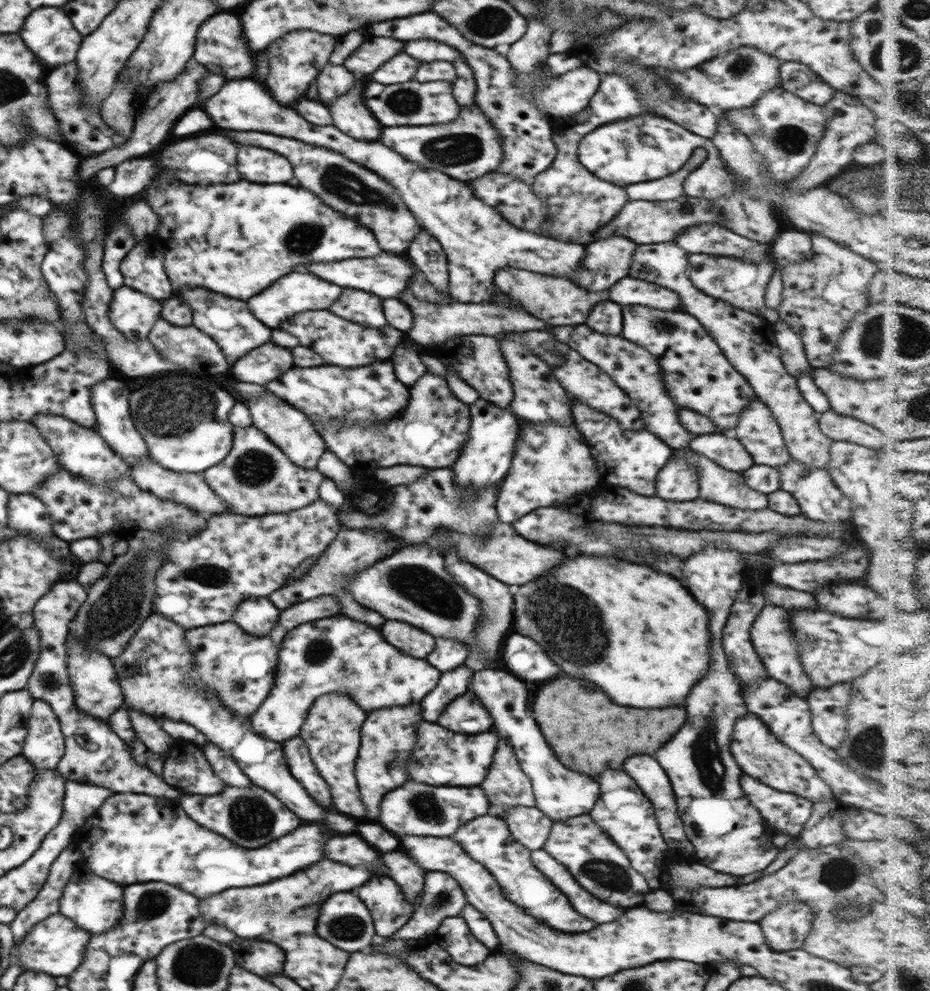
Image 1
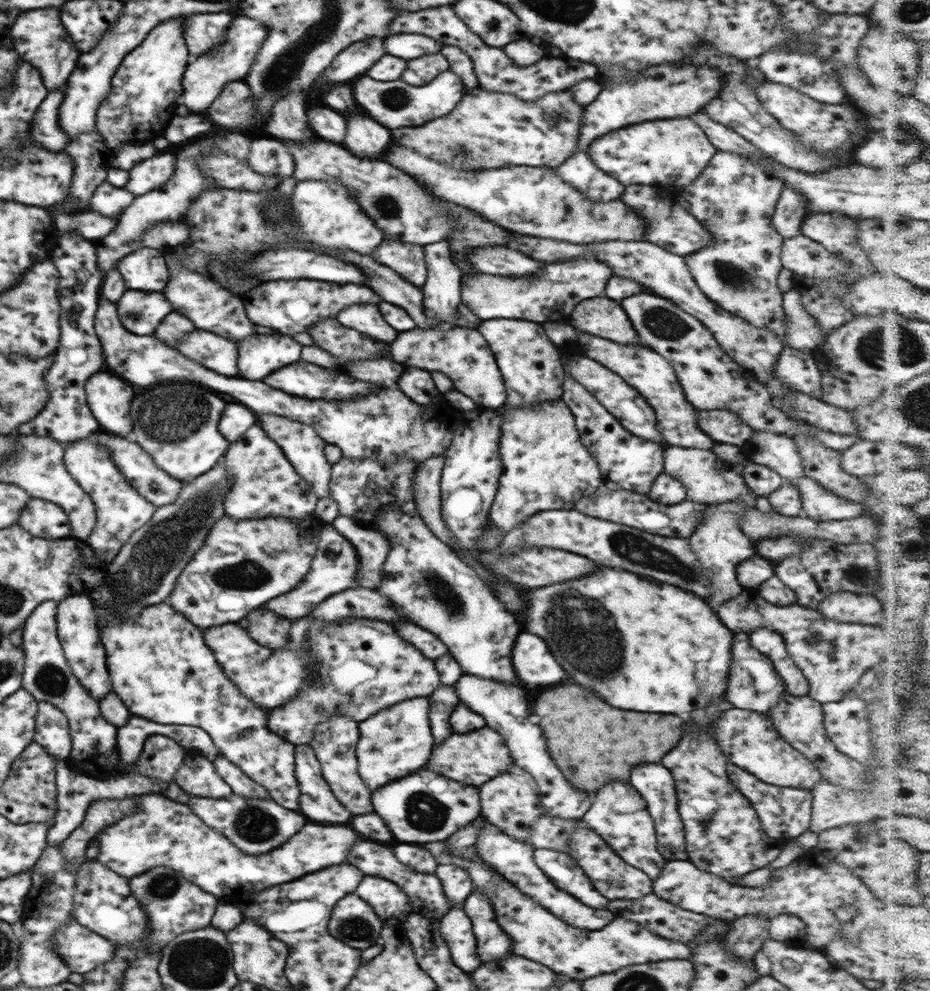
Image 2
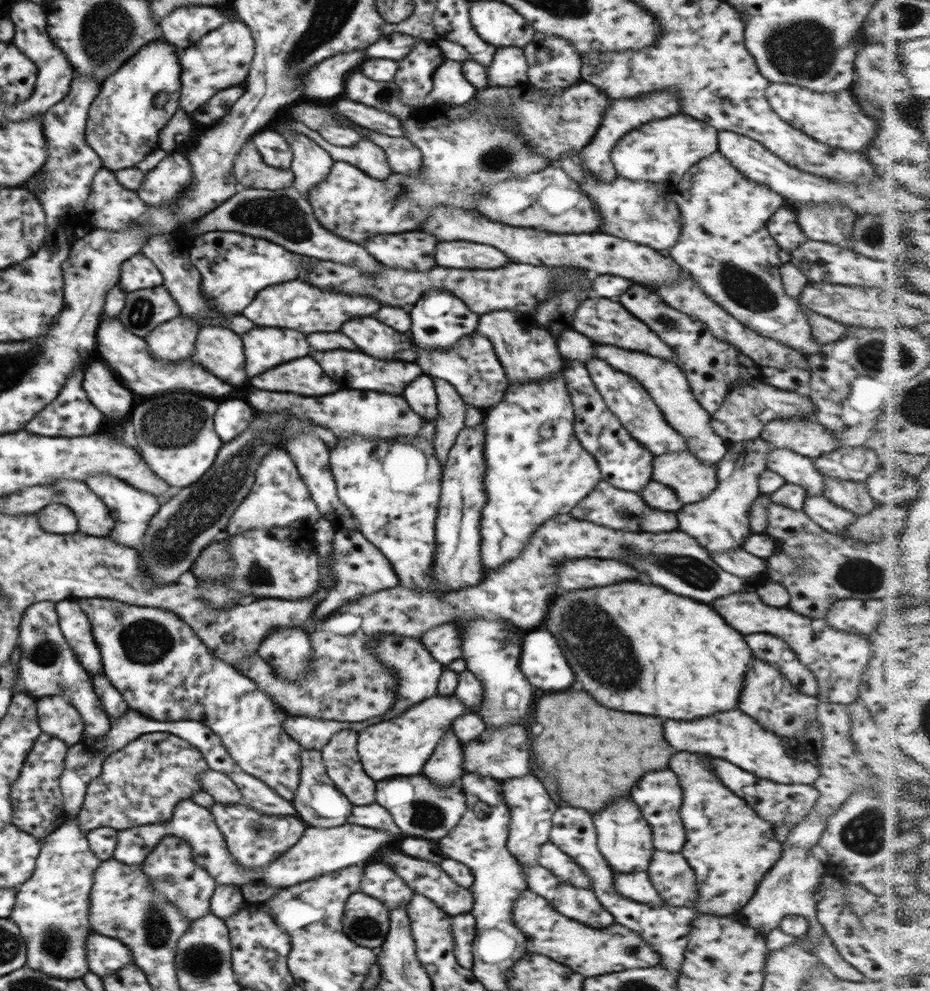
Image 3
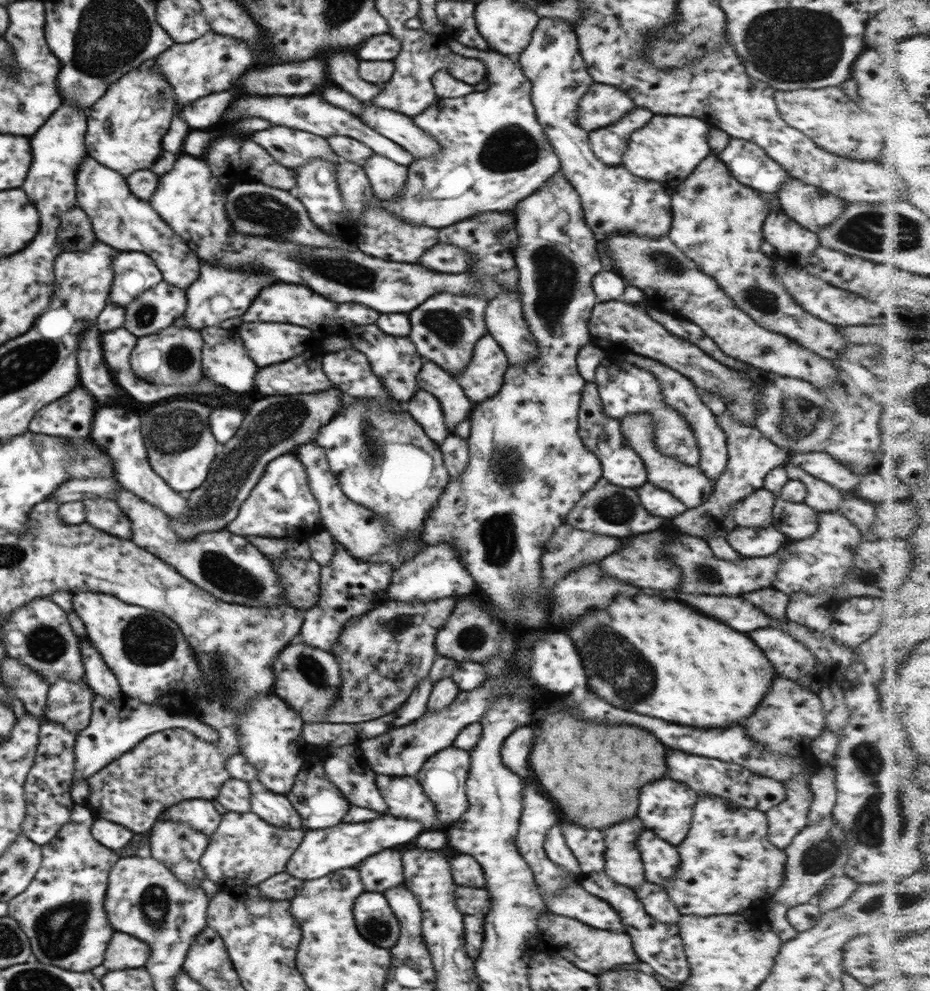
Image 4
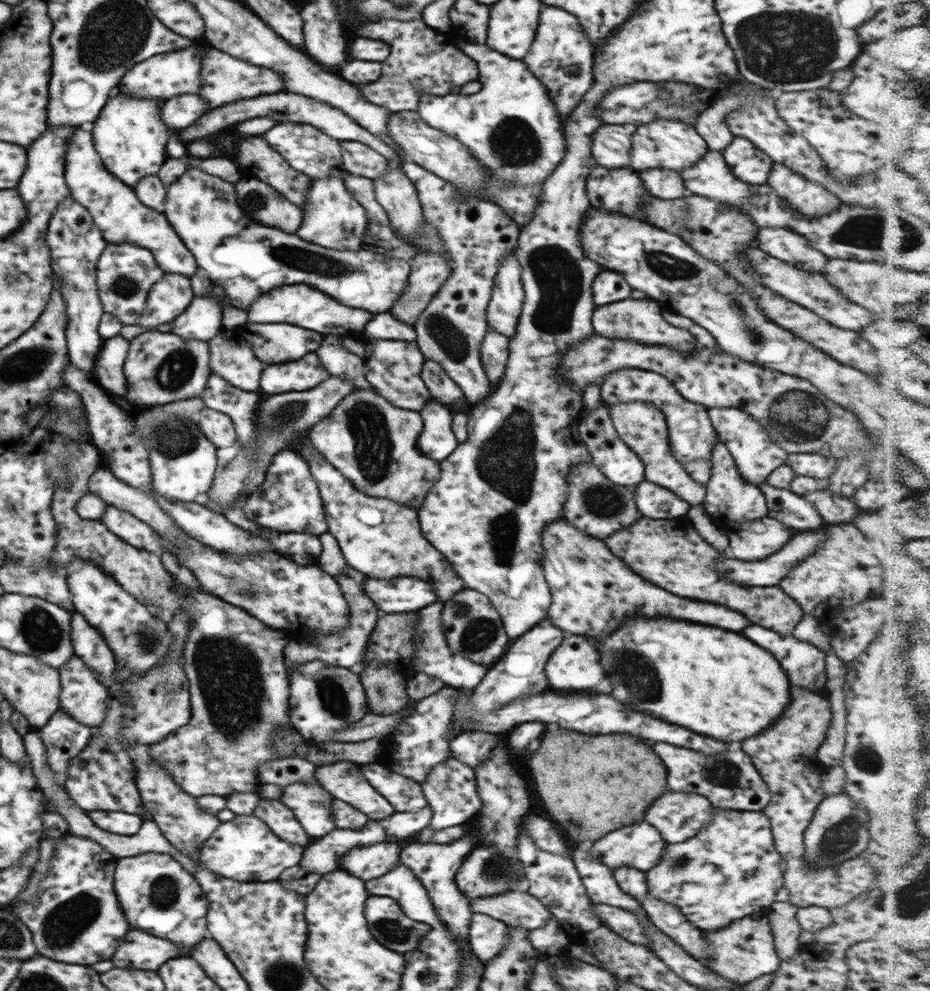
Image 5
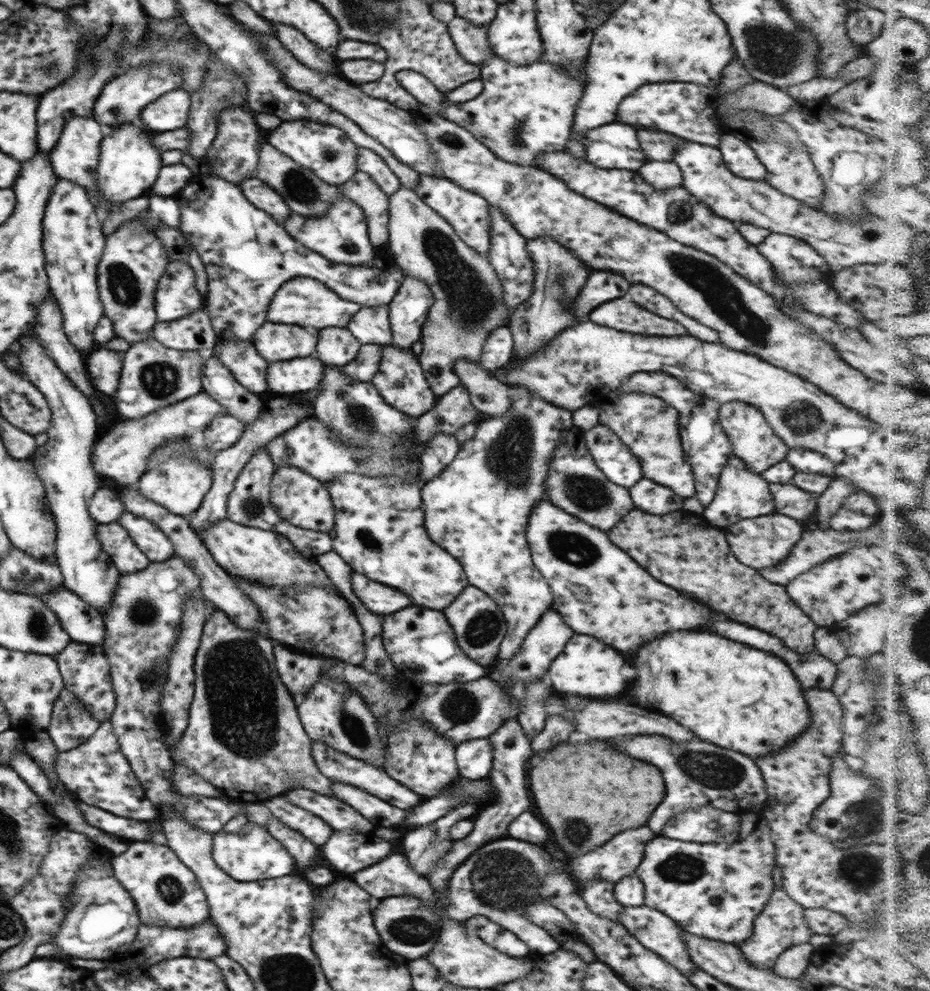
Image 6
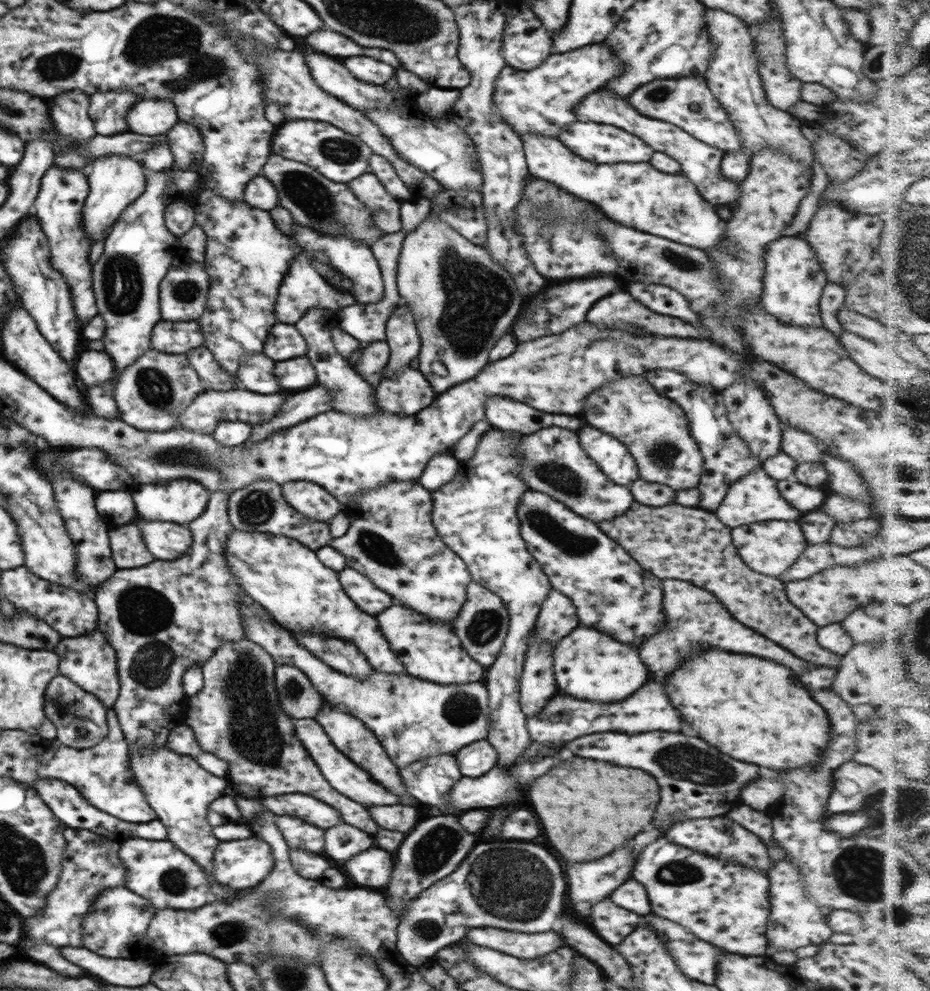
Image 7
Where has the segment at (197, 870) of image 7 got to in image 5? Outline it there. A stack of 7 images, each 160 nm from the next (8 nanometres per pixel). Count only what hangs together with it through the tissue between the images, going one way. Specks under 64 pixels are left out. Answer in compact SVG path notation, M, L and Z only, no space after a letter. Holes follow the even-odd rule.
M164 847L162 852L147 852L140 856L118 859L114 872L114 891L130 929L141 929L158 938L165 938L179 948L191 948L207 937L206 915L209 903L206 894L190 872L178 863L176 855Z

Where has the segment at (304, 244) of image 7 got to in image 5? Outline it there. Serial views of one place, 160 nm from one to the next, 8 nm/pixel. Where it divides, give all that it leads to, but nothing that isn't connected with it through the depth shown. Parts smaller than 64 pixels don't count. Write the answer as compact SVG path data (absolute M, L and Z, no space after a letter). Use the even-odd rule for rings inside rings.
M340 178L311 179L312 183L305 194L303 219L295 232L302 240L313 242L324 248L338 250L358 250L361 248L362 235L367 225L365 208L347 191Z

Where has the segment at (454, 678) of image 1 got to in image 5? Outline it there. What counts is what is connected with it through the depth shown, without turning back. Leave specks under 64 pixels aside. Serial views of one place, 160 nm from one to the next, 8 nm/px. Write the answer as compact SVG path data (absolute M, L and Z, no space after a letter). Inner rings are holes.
M453 756L444 759L444 762L435 764L428 773L426 780L421 784L423 795L428 800L428 806L432 808L432 818L430 828L432 830L422 830L418 842L426 844L430 842L430 836L436 830L456 826L456 824L467 824L476 812L482 808L482 802L477 793L475 781L475 770Z

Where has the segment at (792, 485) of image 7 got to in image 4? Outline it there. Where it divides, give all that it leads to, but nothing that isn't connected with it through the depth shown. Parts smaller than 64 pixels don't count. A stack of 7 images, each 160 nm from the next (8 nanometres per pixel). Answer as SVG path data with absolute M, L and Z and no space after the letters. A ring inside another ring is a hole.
M778 495L773 507L773 522L771 525L783 532L791 542L810 538L817 531L818 514L811 506L803 502L782 500Z

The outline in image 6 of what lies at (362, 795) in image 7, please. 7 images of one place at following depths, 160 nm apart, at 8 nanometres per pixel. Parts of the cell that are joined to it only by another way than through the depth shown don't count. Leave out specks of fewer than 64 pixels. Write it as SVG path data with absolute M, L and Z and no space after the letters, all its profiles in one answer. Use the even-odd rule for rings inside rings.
M319 740L313 741L312 754L315 765L319 768L319 771L330 780L346 783L365 790L389 802L396 808L407 811L419 805L421 801L424 800L422 796L410 790L406 785L400 784L395 778L388 776L388 773L382 767L368 764L366 761L360 760L359 758L354 758L343 752L334 750Z

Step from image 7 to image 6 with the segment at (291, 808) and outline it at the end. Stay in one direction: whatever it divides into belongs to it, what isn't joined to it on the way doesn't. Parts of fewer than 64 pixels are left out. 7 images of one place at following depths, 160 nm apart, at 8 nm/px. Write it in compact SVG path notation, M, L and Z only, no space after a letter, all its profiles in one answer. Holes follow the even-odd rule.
M305 788L290 789L287 797L293 805L322 818L333 830L356 830L356 832L372 830L369 820L336 797Z

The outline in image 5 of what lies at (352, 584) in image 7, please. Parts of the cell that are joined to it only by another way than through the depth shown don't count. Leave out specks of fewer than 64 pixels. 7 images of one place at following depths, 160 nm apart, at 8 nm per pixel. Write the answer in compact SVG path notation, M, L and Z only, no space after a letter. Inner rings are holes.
M416 577L374 579L363 582L365 593L376 603L381 614L418 611L437 601L433 584Z

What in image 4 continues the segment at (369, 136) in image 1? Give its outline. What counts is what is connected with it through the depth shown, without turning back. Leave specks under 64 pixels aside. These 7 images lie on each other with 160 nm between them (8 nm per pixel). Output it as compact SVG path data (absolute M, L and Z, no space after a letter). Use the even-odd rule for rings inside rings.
M372 153L362 164L367 179L379 199L395 197L406 184L408 167L400 166L389 158Z

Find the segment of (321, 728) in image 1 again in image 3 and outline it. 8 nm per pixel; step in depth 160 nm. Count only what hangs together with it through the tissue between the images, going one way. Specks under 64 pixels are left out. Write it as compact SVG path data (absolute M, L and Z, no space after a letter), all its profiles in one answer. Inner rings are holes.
M352 729L340 730L321 748L321 755L334 786L356 806L375 803L375 784L364 772L357 753L358 733Z

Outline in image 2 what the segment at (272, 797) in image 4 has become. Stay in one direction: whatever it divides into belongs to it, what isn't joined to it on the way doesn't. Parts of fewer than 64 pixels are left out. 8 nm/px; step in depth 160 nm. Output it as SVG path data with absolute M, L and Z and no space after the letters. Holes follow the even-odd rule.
M216 755L213 760L216 772L231 786L234 794L248 798L270 799L269 792L249 776L246 776L225 756Z

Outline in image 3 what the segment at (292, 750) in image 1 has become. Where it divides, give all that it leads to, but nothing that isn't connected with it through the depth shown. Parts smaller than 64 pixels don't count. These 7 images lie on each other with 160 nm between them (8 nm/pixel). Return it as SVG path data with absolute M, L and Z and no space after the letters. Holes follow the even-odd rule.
M303 749L300 757L299 785L291 802L297 810L298 817L308 826L320 826L320 828L334 828L346 824L346 820L352 814L353 804L344 794L340 794L327 775L321 751Z

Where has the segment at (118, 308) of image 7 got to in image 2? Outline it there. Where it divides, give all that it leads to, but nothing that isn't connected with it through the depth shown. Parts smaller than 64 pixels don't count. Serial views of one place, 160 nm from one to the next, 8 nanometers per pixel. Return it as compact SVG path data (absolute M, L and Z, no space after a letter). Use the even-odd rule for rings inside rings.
M141 246L120 259L116 267L127 288L149 293L163 292L170 276L164 254L164 250Z

